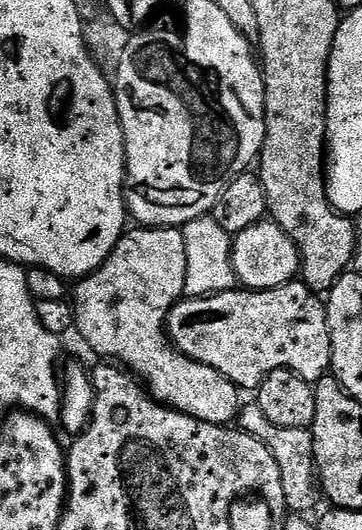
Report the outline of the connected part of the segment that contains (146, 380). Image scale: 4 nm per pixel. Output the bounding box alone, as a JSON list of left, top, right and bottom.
[75,227,242,424]

